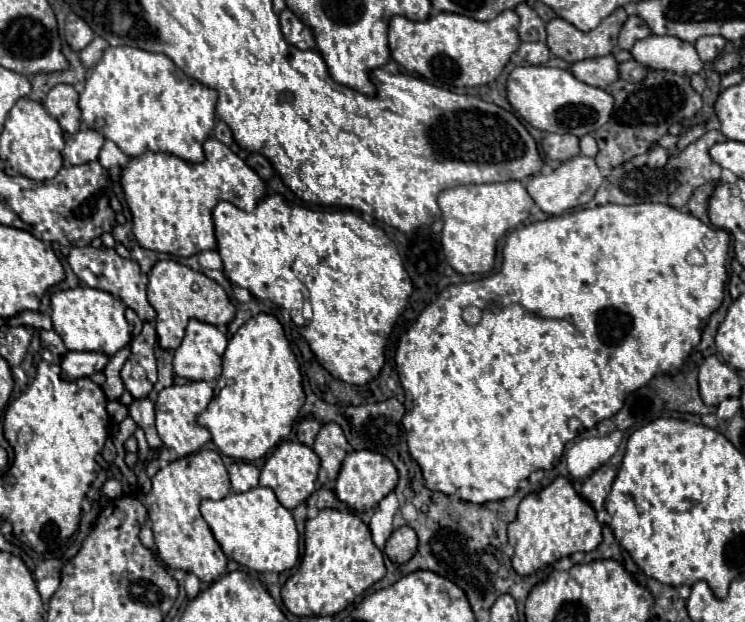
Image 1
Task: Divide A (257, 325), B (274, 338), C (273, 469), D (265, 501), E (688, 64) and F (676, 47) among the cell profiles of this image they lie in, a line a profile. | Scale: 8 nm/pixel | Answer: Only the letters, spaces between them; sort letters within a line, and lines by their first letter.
A B
C
D
E F

